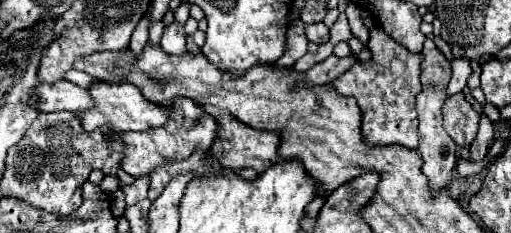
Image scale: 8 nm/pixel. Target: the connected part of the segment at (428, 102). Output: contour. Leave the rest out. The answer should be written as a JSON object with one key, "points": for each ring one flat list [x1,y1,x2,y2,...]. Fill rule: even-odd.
{"points":[[425,40,423,46,423,64,421,64,421,84,423,84,423,92,417,96,417,112,419,112,419,156,423,158,423,174,429,178,429,190,441,192,447,190,451,178,453,178,453,170,457,166,455,160,455,150,457,146,453,144,453,140,449,138,449,134,443,128,443,114,441,108,447,100,445,94,445,86,449,84,449,76,451,76,451,66,449,60,439,52,439,48,435,46,433,40]]}

